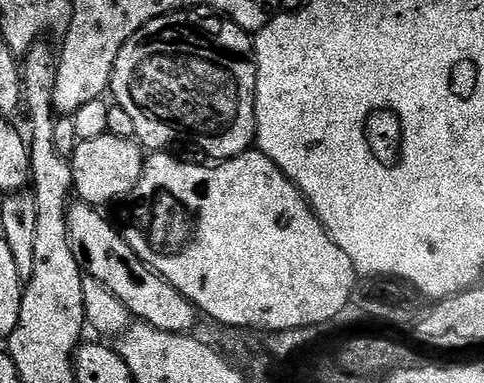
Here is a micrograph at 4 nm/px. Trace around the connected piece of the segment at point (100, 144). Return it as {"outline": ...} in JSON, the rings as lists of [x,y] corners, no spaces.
{"outline":[[[108,134],[92,140],[80,140],[69,158],[74,195],[82,203],[92,206],[111,204],[118,196],[130,197],[143,173],[144,159],[144,149],[134,139],[126,140]]]}

